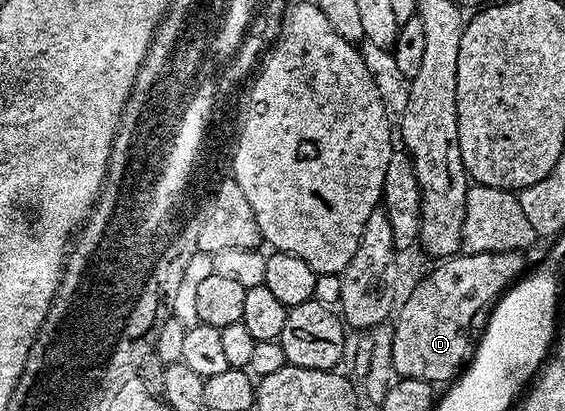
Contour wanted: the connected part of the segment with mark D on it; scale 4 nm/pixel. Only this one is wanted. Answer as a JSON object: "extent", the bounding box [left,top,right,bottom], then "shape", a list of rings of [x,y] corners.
{"extent":[391,251,524,383],"shape":[[[514,251],[460,252],[437,261],[395,315],[391,369],[400,378],[451,383],[469,361],[478,327],[501,293],[521,277],[524,257]]]}

